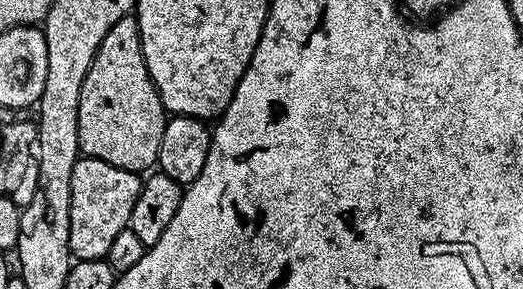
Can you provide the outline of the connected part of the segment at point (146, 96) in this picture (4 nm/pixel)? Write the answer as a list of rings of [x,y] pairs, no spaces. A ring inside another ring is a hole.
[[[130,16],[119,20],[103,36],[99,48],[95,52],[95,60],[91,60],[91,68],[83,80],[83,92],[79,96],[79,144],[81,154],[99,158],[109,164],[115,164],[124,170],[134,172],[148,171],[156,163],[157,153],[163,140],[167,111],[161,103],[159,92],[147,72],[147,64],[143,60],[143,44],[139,36],[139,24],[136,17]]]

